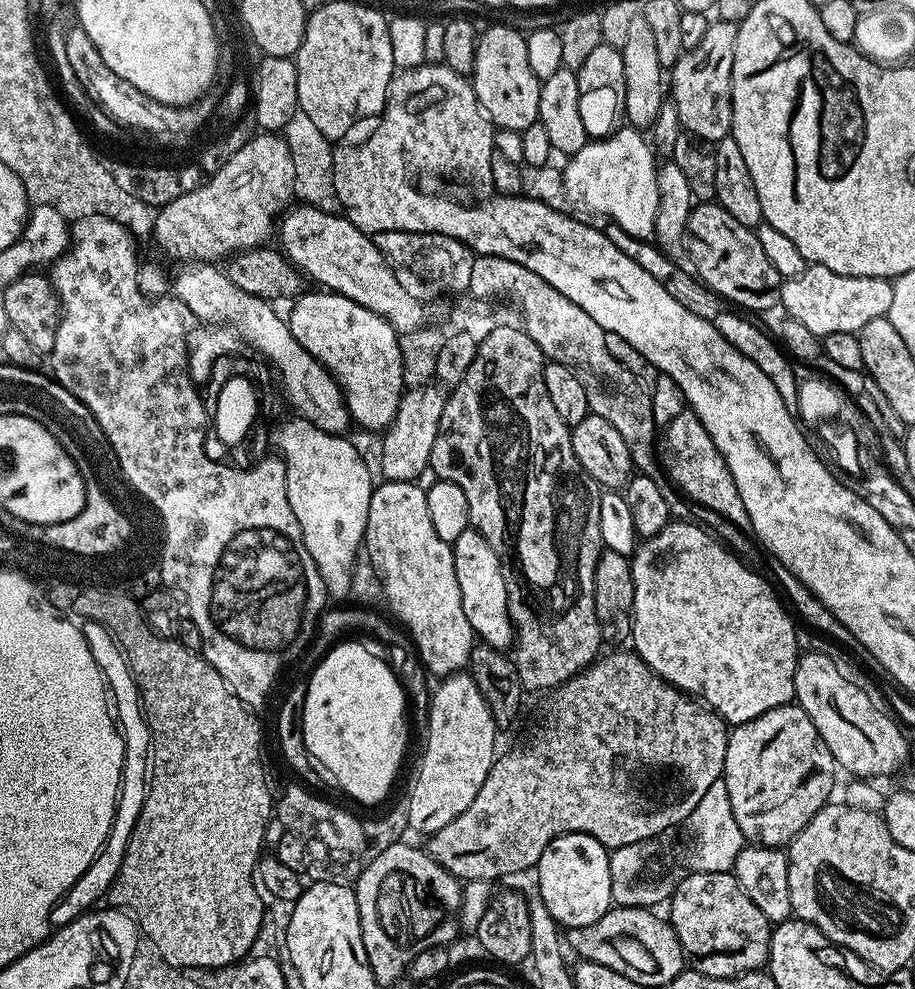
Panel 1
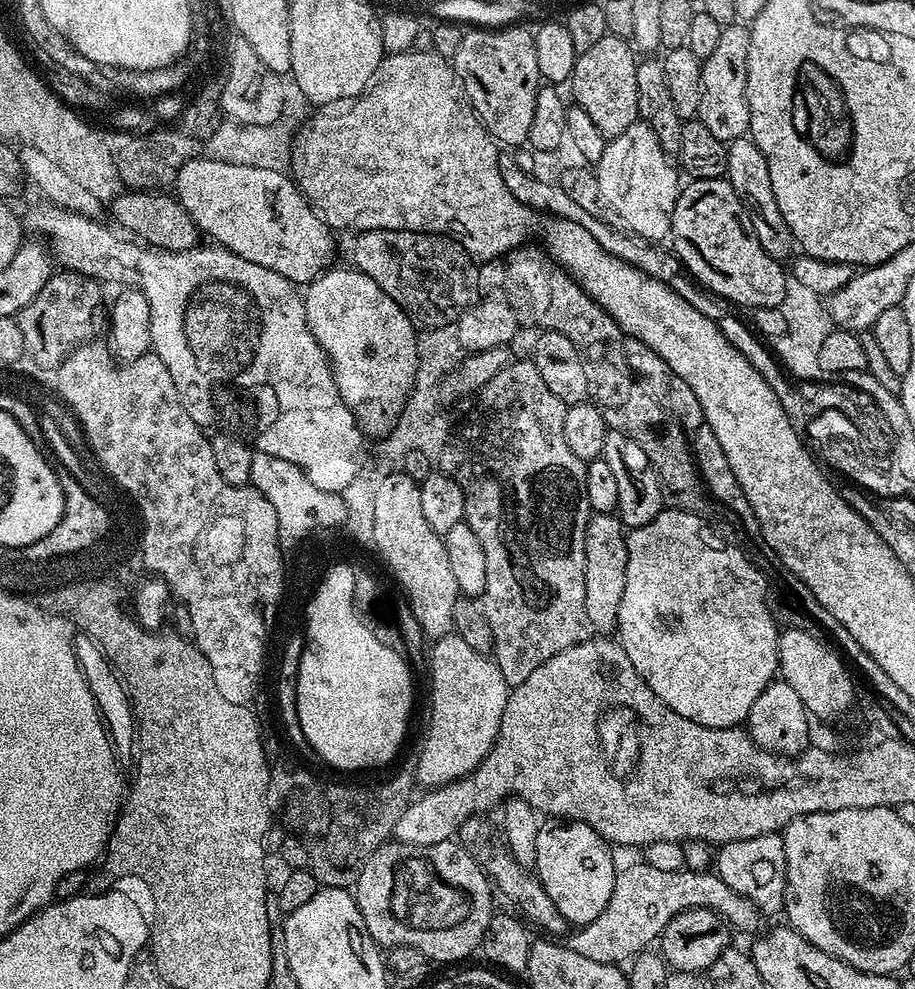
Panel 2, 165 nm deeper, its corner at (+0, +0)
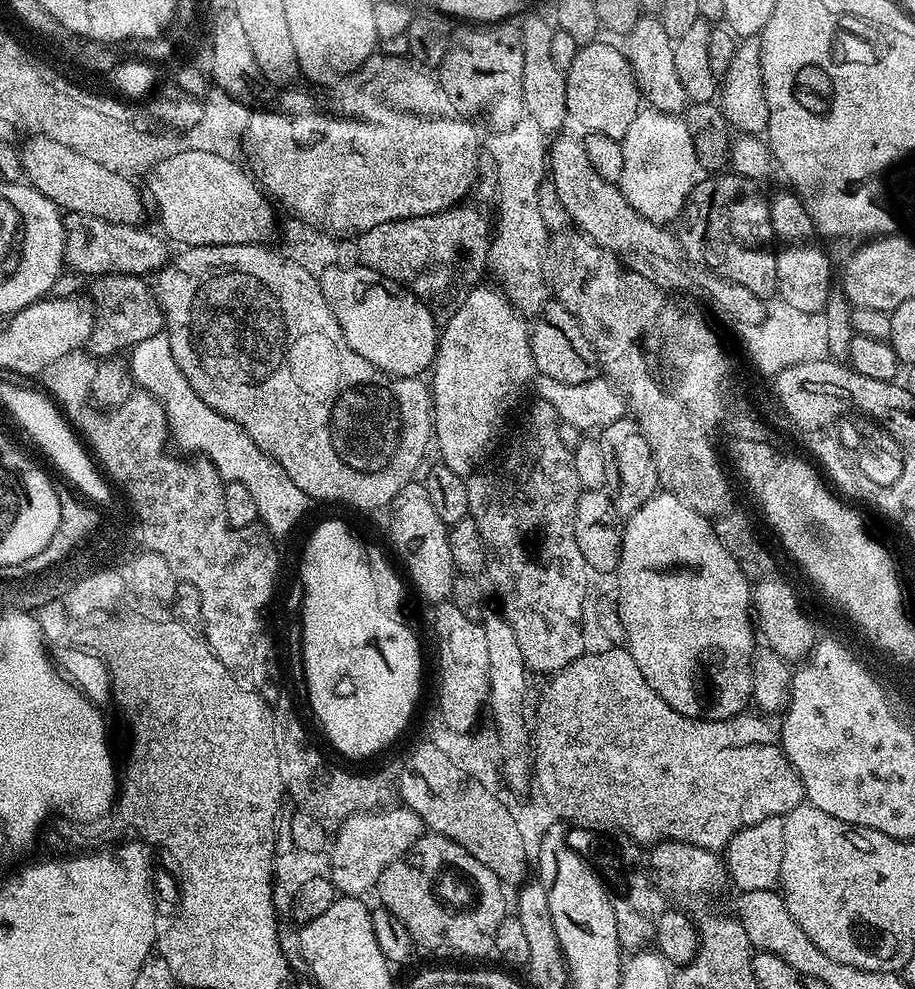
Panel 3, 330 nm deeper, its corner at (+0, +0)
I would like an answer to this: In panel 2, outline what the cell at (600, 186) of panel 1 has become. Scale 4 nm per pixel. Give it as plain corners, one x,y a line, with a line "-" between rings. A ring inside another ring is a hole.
637,122
605,143
602,158
594,166
599,189
617,210
623,227
649,242
669,239
674,206
682,187
677,169
674,164
672,169
667,159
671,160
658,142
654,129
649,124

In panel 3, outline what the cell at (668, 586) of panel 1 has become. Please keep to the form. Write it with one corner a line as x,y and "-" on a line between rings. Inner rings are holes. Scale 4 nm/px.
660,490
655,496
641,506
634,515
627,517
624,525
624,537
622,538
622,550
620,551
620,597
615,597
614,603
620,612
622,624
627,632
626,647
628,653
638,662
638,670
650,682
650,686
663,700
670,702
678,714
698,716
709,720
725,720
731,716
741,715
744,708
750,704
752,695
752,632
754,636
754,613
752,611
752,590
750,580
740,563
735,559
732,552
726,548
720,540
720,536
712,528
712,521
708,520
703,512
692,507
685,497
671,491

